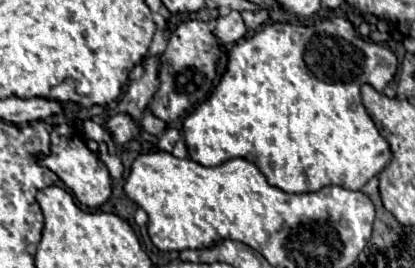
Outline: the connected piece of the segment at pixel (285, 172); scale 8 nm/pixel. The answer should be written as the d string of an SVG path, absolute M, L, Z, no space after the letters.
M334 17L334 19L324 19L318 27L306 27L306 25L292 25L292 23L268 23L262 31L258 31L256 35L248 37L248 39L240 39L230 51L228 51L228 65L226 65L226 71L224 75L220 77L220 83L218 87L214 89L214 93L210 95L210 99L202 101L186 119L184 119L184 125L182 125L182 137L186 141L186 147L188 147L188 153L190 153L190 159L200 163L200 165L206 165L206 167L214 167L214 165L220 165L228 159L234 159L234 157L244 157L252 163L256 163L256 167L264 173L264 177L268 179L268 183L272 187L278 187L286 193L310 193L310 191L318 191L326 185L340 185L344 189L362 189L374 175L378 175L388 159L390 159L390 147L386 143L386 139L378 133L374 121L370 119L370 115L366 115L366 109L360 101L360 85L364 83L370 83L374 89L378 91L384 91L384 87L388 83L392 83L394 75L396 75L396 69L398 69L398 61L396 61L396 55L384 47L384 45L378 45L378 43L370 43L370 41L364 41L364 39L358 39L356 37L356 31L354 27L342 19L342 17Z

